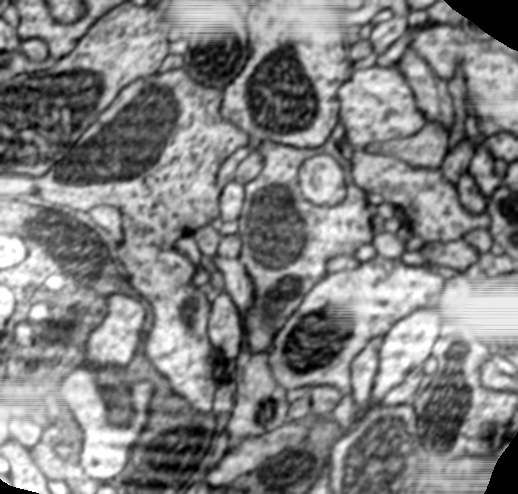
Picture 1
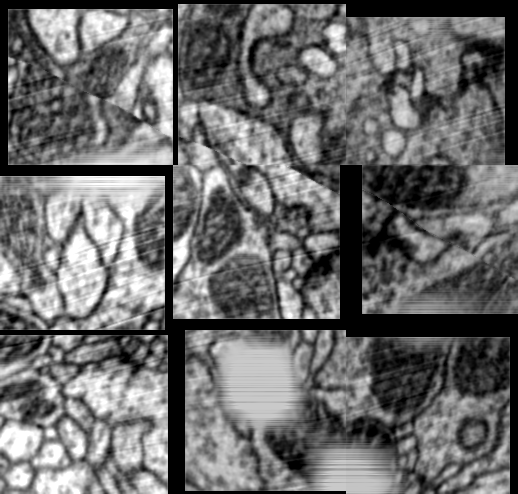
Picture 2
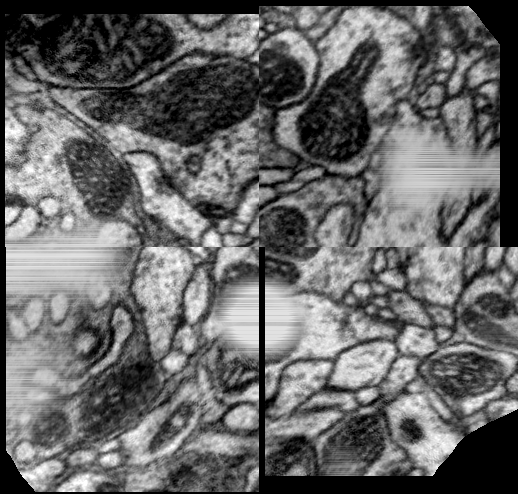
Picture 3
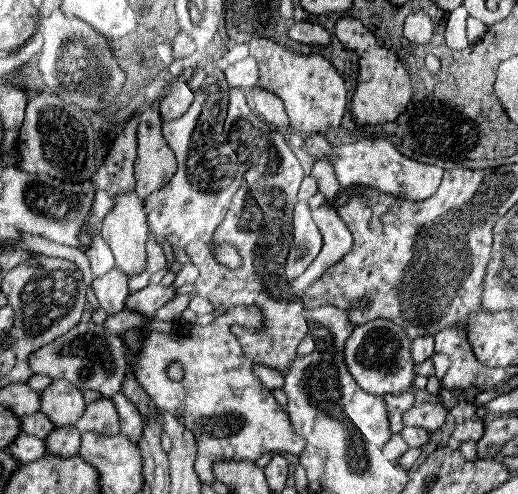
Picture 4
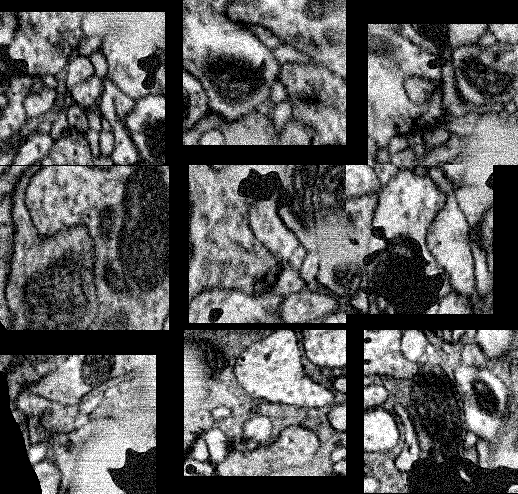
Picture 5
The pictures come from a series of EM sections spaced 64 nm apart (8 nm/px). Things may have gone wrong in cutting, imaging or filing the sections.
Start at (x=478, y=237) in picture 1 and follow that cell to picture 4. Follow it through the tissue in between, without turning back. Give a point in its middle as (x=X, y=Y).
(x=117, y=323)

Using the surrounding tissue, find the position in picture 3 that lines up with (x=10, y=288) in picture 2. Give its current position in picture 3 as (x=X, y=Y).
(x=418, y=409)

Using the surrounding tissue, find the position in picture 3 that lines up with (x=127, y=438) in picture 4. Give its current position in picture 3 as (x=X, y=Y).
(x=495, y=240)

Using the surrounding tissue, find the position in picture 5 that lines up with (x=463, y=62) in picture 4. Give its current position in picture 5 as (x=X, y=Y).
(x=197, y=422)

